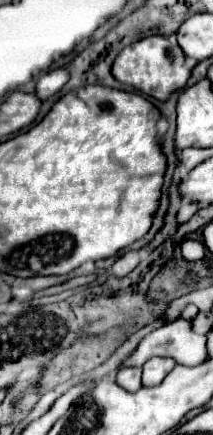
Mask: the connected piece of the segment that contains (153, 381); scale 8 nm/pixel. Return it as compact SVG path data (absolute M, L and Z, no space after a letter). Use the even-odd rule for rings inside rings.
M152 357L146 361L144 371L142 371L142 385L144 387L154 387L160 385L162 379L174 369L176 361L174 359L166 359L166 357Z

